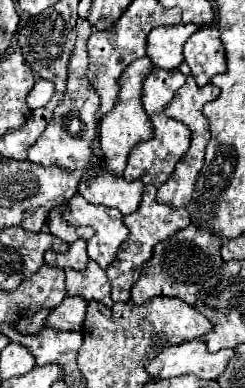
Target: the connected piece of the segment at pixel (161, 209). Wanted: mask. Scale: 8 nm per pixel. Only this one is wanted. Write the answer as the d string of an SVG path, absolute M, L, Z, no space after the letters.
M146 185L138 211L124 217L124 225L130 229L128 241L124 241L120 245L116 259L106 269L106 275L108 275L110 285L112 285L112 299L114 301L130 301L130 289L138 281L142 265L152 257L154 245L190 224L190 215L185 208L174 209L167 204L160 204L157 202L156 195L157 188L153 185Z

